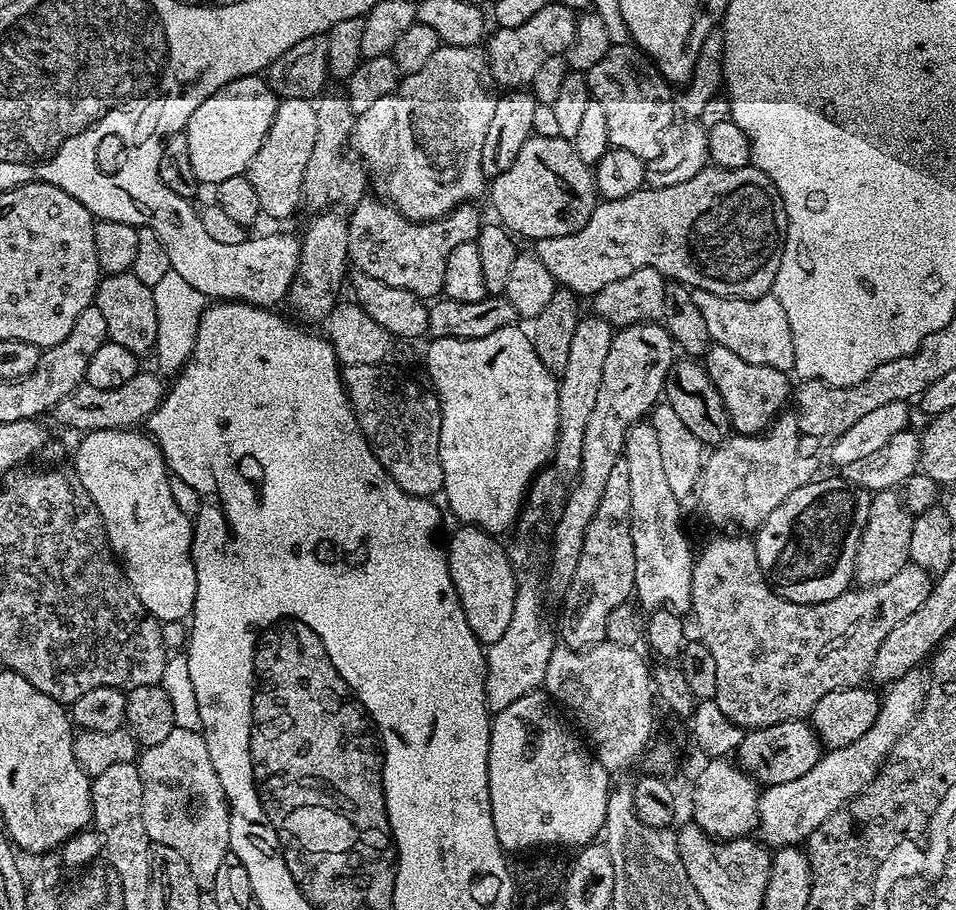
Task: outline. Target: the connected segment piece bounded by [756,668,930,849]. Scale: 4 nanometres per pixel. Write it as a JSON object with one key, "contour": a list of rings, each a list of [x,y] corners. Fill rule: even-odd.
{"contour":[[[911,668],[902,674],[902,678],[887,685],[880,702],[878,718],[874,726],[862,734],[862,738],[850,742],[850,746],[825,751],[817,764],[802,777],[792,782],[782,782],[781,785],[767,786],[761,791],[756,818],[761,836],[759,839],[765,845],[778,849],[807,841],[808,835],[818,830],[818,826],[822,826],[830,814],[837,812],[867,788],[880,771],[881,764],[887,760],[900,733],[920,714],[930,683],[929,677],[922,673],[920,668]]]}

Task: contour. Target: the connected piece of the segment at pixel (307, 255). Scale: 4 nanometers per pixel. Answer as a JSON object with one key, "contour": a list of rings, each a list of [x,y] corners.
{"contour":[[[325,210],[311,217],[313,220],[300,240],[300,265],[288,288],[286,304],[292,307],[291,315],[308,326],[316,326],[327,320],[330,310],[341,295],[340,287],[343,284],[345,287],[346,273],[350,268],[348,222],[343,215],[340,217],[336,212],[339,211]]]}

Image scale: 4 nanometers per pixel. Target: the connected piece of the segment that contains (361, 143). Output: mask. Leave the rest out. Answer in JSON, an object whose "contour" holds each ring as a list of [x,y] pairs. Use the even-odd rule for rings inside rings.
{"contour":[[[442,46],[430,57],[430,62],[422,66],[422,70],[404,76],[396,91],[386,98],[378,98],[374,106],[355,117],[350,148],[362,158],[371,191],[408,220],[437,220],[453,212],[459,204],[475,201],[475,196],[483,188],[485,191],[482,142],[486,142],[486,130],[490,127],[497,97],[491,96],[487,86],[480,81],[482,56],[478,53],[476,48]]]}

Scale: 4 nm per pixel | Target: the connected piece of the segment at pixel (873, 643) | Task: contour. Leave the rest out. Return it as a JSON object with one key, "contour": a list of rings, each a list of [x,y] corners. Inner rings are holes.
{"contour":[[[736,535],[740,536],[712,536],[695,553],[692,561],[692,611],[690,616],[691,619],[696,619],[696,628],[700,631],[698,639],[701,644],[706,646],[706,650],[710,650],[716,669],[718,669],[718,690],[714,697],[718,710],[722,710],[722,714],[726,714],[726,718],[730,718],[730,722],[734,722],[739,728],[745,730],[811,717],[814,706],[818,706],[818,702],[824,695],[839,688],[854,688],[863,685],[869,679],[874,658],[878,658],[878,646],[882,646],[882,642],[886,642],[886,634],[890,634],[890,630],[894,630],[894,626],[898,626],[898,622],[906,622],[906,618],[910,618],[910,614],[914,614],[918,610],[918,606],[922,606],[922,602],[926,602],[926,598],[932,593],[933,577],[921,570],[918,565],[909,562],[902,570],[898,570],[894,574],[894,578],[886,578],[886,582],[881,584],[860,586],[855,589],[857,592],[849,590],[838,598],[817,604],[790,602],[778,595],[762,574],[762,566],[758,566],[755,543],[749,537],[748,540],[744,537],[747,535]]]}

